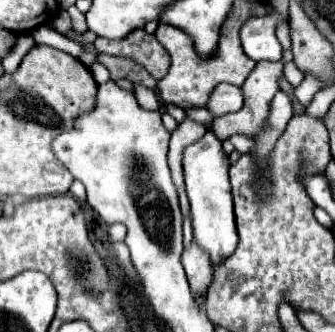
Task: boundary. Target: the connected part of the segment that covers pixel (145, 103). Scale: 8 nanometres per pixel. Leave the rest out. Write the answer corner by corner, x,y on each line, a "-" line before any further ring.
134,85
134,95
136,95
136,101
142,109
148,109
148,111
158,111
160,109
160,101
158,101
158,95
156,95
154,89

